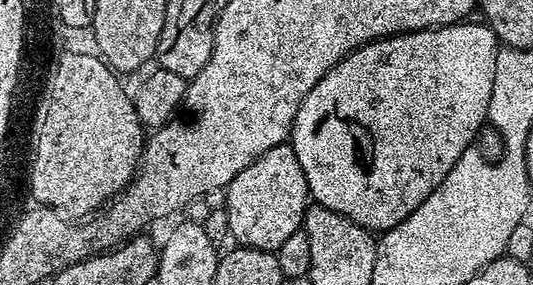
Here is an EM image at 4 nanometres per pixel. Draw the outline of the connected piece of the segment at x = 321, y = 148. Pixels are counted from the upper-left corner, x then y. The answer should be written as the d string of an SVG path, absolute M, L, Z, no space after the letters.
M463 21L454 23L451 27L439 27L437 29L427 29L424 31L408 31L400 35L392 35L384 39L375 39L372 43L365 43L363 47L358 47L352 54L347 55L345 59L335 65L322 80L314 86L308 93L308 97L304 97L304 101L300 105L300 109L296 113L296 121L294 129L290 133L289 142L296 153L296 161L300 161L300 169L304 169L306 174L306 184L310 190L310 199L315 203L319 203L321 207L332 209L336 213L340 213L344 217L348 217L353 223L358 223L361 227L365 227L371 233L381 233L390 231L396 225L400 225L400 221L404 221L413 213L426 198L440 185L440 181L444 181L444 177L448 177L448 173L452 169L452 165L456 165L456 161L460 161L460 157L472 146L475 142L474 138L478 135L478 130L488 123L490 113L490 102L492 101L492 81L496 81L496 57L500 50L500 44L497 35L485 22L470 23L471 21Z

